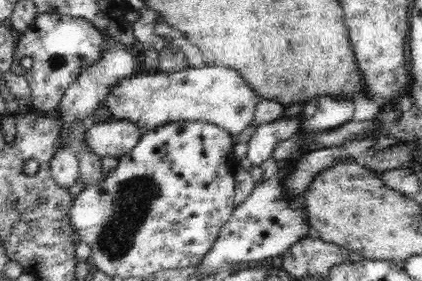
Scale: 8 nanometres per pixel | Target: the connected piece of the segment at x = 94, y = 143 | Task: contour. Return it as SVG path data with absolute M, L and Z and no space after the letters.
M106 120L93 123L86 131L86 148L92 154L104 158L122 158L130 153L142 138L142 128L130 120Z

